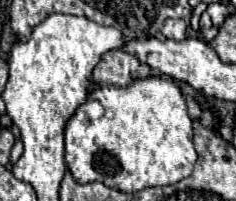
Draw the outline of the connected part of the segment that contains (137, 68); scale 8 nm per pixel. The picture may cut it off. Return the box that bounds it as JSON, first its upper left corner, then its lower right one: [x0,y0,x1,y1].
[90,50,152,86]

